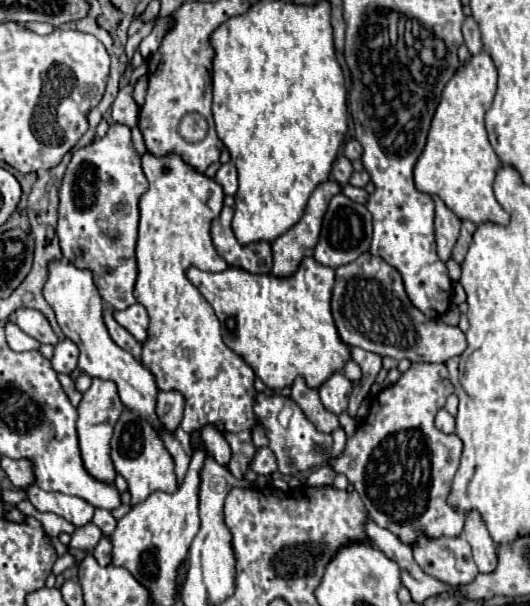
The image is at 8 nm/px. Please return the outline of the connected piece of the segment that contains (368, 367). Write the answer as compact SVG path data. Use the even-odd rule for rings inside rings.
M353 347L353 349L351 349L351 359L353 359L353 361L361 367L361 371L363 371L363 377L361 377L360 383L355 388L356 392L351 393L348 402L348 413L354 418L359 405L369 393L369 387L375 383L377 373L381 371L381 357L375 355L375 353L363 351L361 347Z

